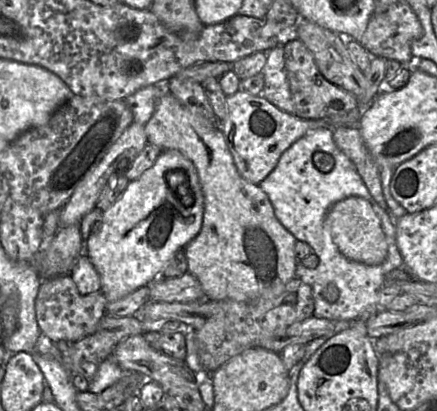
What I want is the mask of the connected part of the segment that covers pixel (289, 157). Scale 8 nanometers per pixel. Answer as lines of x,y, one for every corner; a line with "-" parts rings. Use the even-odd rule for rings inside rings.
319,128
307,132
282,154
274,170
259,187
269,197
281,224
297,241
308,243
319,257
316,269
306,268
301,261
296,267
296,278
312,288
315,316
334,321
356,321
367,307
379,306
380,289
392,269
384,272
380,266
369,266
346,258
325,224
327,213
335,203
352,196
374,199
354,164
335,144
333,131
-
329,284
334,284
339,291
335,302
328,302
323,296

